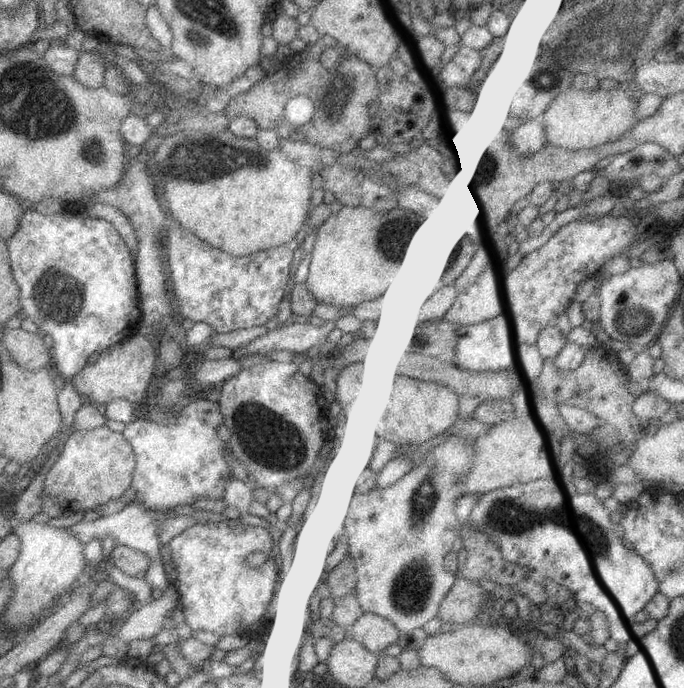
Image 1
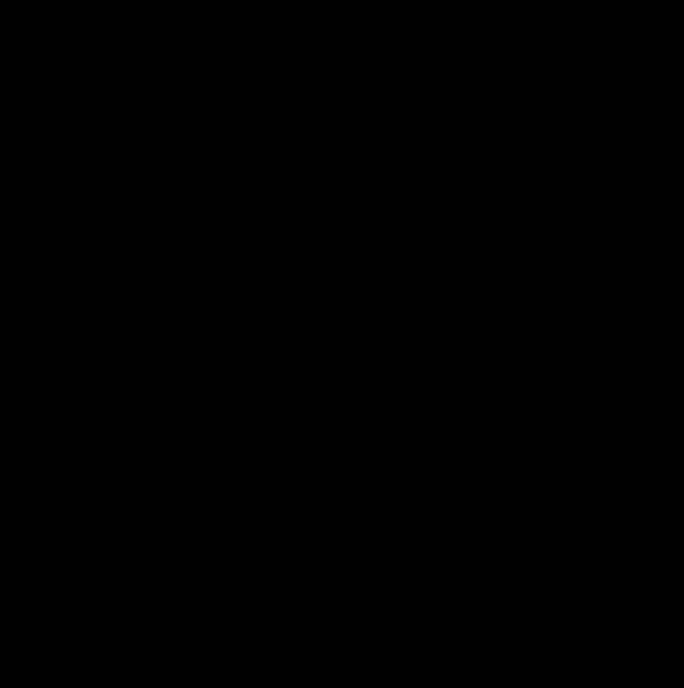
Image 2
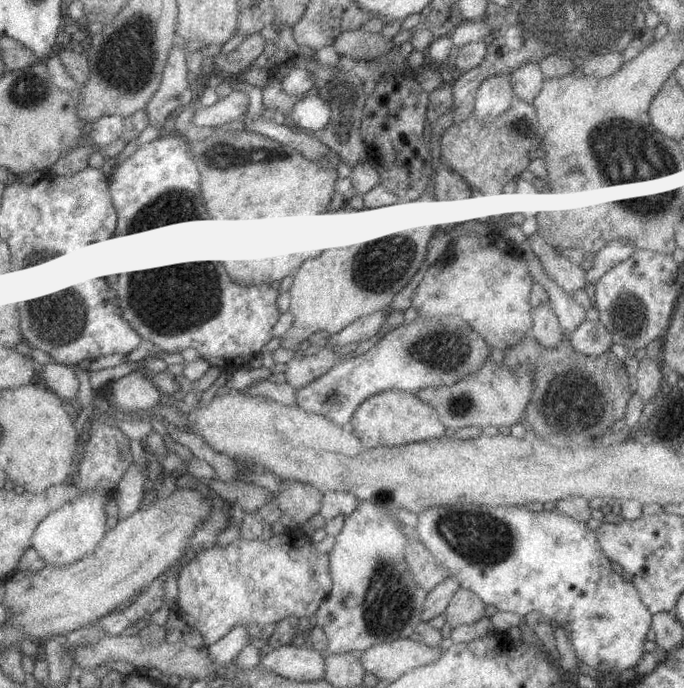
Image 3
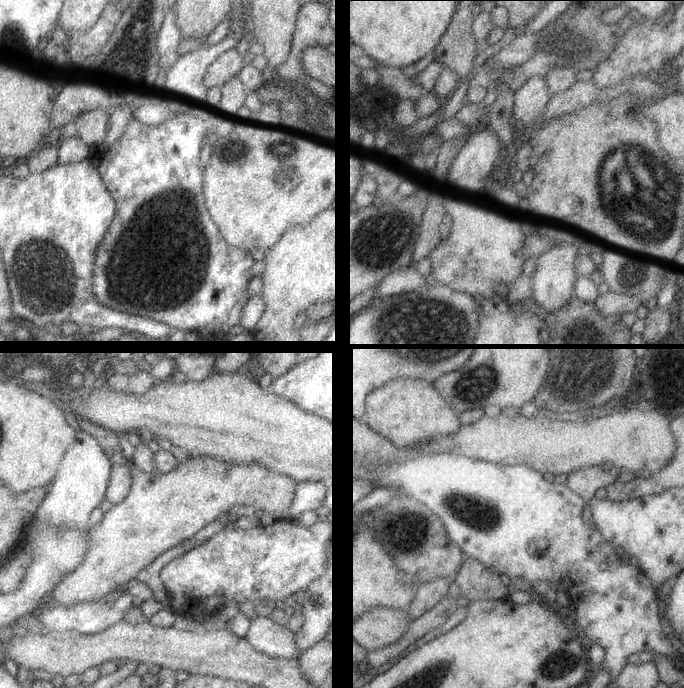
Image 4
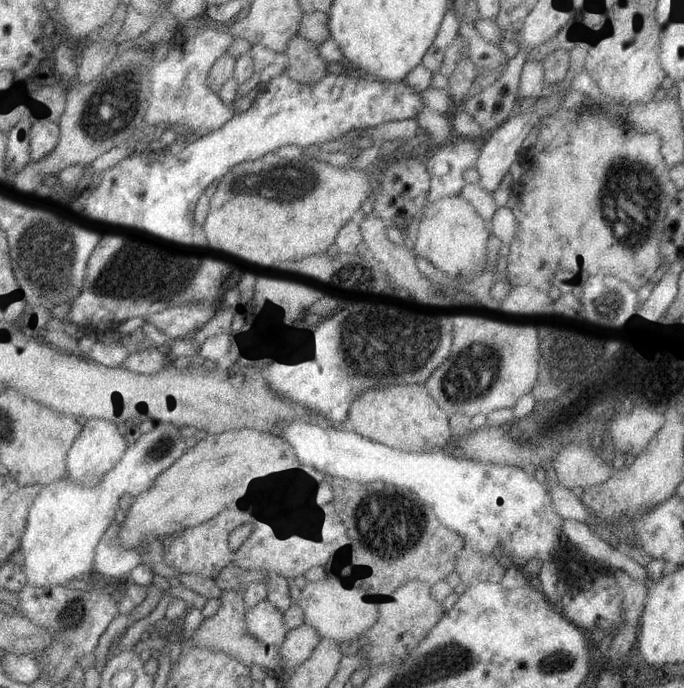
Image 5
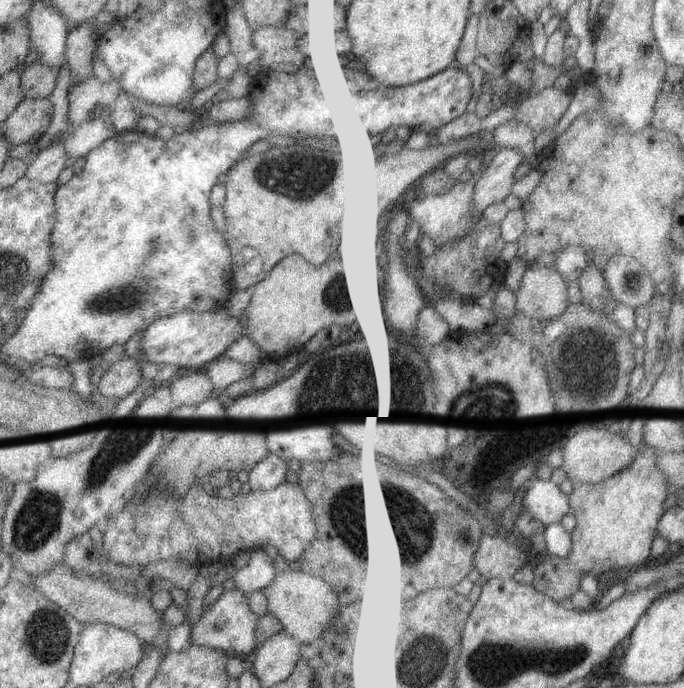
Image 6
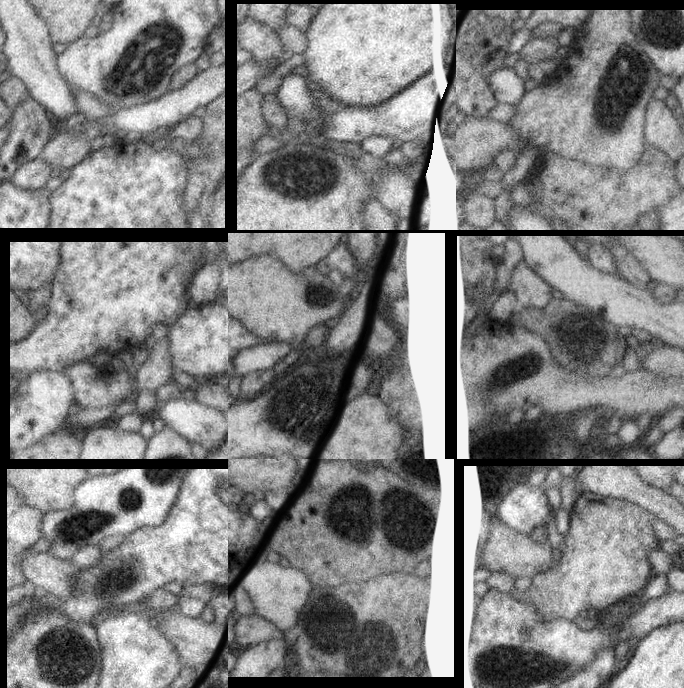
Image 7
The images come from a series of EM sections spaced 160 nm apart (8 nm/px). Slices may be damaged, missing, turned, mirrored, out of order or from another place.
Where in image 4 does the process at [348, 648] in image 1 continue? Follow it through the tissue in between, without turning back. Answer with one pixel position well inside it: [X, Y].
[265, 635]

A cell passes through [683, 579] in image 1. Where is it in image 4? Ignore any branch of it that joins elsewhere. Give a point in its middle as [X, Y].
[668, 532]

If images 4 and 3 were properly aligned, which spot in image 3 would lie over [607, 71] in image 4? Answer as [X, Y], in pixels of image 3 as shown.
[601, 51]

